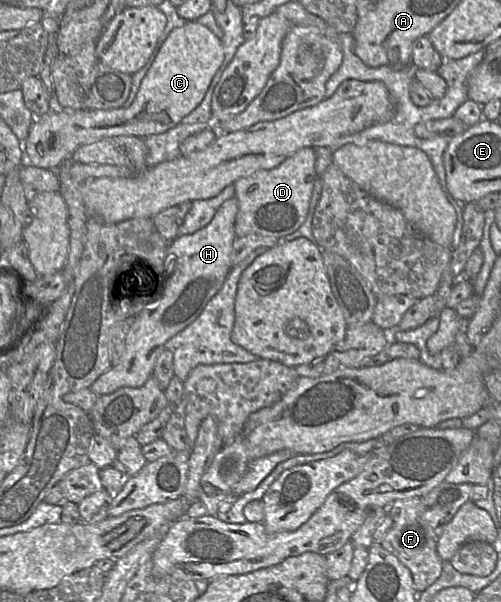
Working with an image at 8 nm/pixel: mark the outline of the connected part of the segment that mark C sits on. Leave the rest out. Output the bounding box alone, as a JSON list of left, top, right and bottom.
[24,21,224,170]

